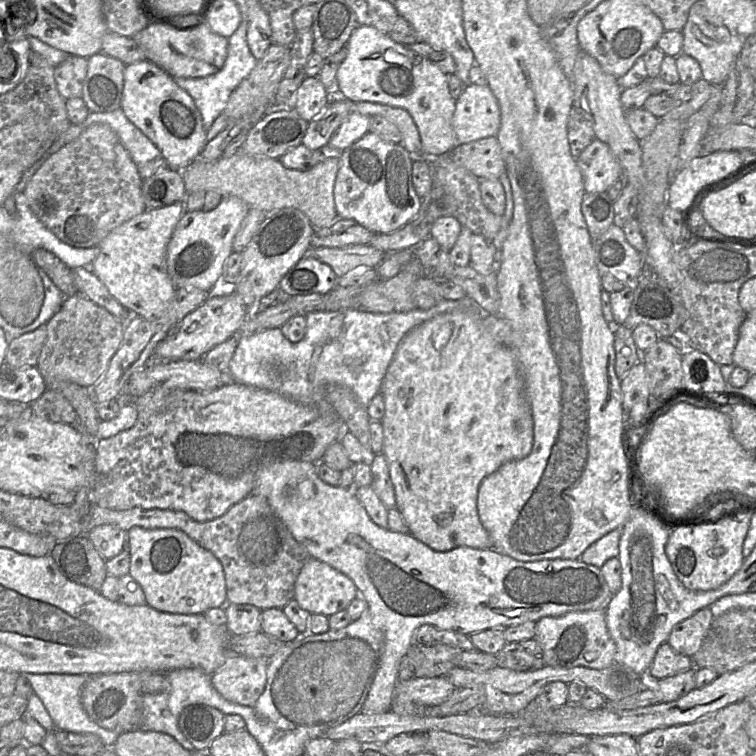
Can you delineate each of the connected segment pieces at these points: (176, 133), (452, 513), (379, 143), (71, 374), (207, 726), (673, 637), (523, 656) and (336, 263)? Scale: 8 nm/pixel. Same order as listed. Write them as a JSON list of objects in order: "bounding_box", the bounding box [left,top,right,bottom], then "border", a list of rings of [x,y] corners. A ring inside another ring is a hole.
[{"bounding_box":[120,60,207,170],"border":[[[147,60],[125,66],[120,109],[157,146],[172,169],[182,170],[198,159],[207,144],[207,130],[192,97],[165,70]]]},{"bounding_box":[381,309,534,552],"border":[[[480,309],[458,310],[441,314],[413,328],[399,343],[382,384],[381,394],[385,403],[385,414],[381,420],[384,430],[382,452],[388,461],[390,478],[395,490],[396,508],[408,524],[409,534],[437,552],[447,552],[460,546],[476,549],[492,548],[489,534],[478,515],[479,486],[484,478],[506,462],[527,457],[533,445],[534,421],[531,406],[524,395],[524,380],[519,364],[514,352],[496,342],[485,330],[482,324],[483,315],[490,314],[484,314]]]},{"bounding_box":[333,131,422,234],"border":[[[368,131],[337,156],[339,165],[333,193],[338,218],[354,220],[372,233],[389,234],[401,229],[418,215],[422,198],[417,195],[412,181],[414,157],[401,144],[384,141]]]},{"bounding_box":[36,293,124,389],"border":[[[81,293],[65,297],[46,327],[47,338],[36,367],[49,388],[68,382],[92,389],[107,371],[124,337],[123,323]]]},{"bounding_box":[178,704,226,751],"border":[[[195,704],[182,711],[178,725],[195,751],[202,751],[224,733],[225,718],[226,715],[216,708]]]},{"bounding_box":[667,607,714,657],"border":[[[709,607],[698,610],[673,627],[667,643],[677,652],[694,657],[708,635],[714,619]]]},{"bounding_box":[496,638,544,671],"border":[[[534,638],[507,643],[496,657],[499,667],[515,671],[534,671],[544,666],[542,648]]]},{"bounding_box":[308,244,386,278],"border":[[[354,244],[346,247],[311,247],[308,254],[329,265],[340,278],[359,266],[376,268],[386,253],[370,245]]]}]

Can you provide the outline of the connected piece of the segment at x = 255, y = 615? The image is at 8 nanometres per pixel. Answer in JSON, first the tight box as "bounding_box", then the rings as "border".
{"bounding_box":[226,603,261,635],"border":[[[226,603],[226,627],[232,635],[254,634],[261,631],[261,612],[250,604]]]}

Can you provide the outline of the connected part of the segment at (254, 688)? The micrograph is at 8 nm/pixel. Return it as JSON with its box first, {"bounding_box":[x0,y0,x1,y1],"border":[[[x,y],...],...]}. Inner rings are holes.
{"bounding_box":[212,655,267,705],"border":[[[231,655],[212,674],[212,684],[226,700],[252,705],[264,691],[267,667],[267,657]]]}

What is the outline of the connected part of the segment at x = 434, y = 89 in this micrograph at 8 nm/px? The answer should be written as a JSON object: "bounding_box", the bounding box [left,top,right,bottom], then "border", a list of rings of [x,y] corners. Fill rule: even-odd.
{"bounding_box":[336,25,459,159],"border":[[[367,25],[357,26],[345,48],[346,57],[336,73],[338,92],[342,98],[406,110],[417,126],[423,152],[430,156],[429,159],[459,145],[452,126],[455,99],[450,94],[447,76],[437,65]]]}

